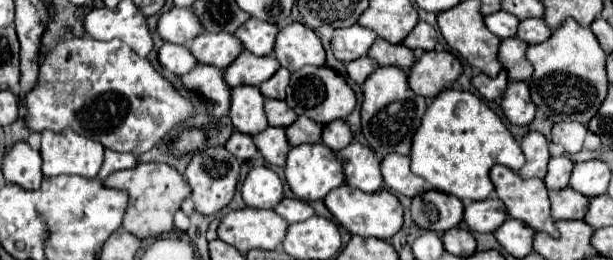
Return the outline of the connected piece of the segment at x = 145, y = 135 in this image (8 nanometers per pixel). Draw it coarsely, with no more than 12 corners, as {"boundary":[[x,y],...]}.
{"boundary":[[118,39],[60,41],[26,129],[146,153],[192,117]]}

